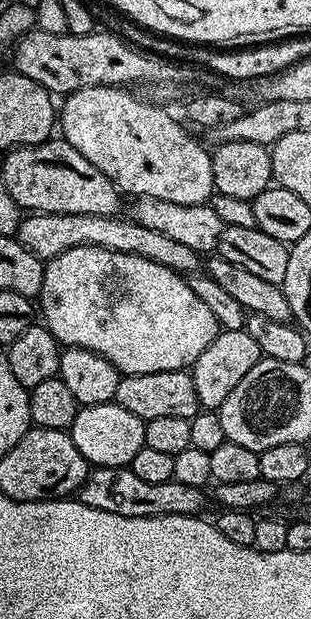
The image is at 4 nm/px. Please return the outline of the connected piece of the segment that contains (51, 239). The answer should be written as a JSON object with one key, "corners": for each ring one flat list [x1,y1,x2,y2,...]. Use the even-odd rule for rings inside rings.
{"corners":[[30,213,19,222,16,238,37,259,43,261,49,261,52,257,64,253,64,249,72,249,76,245,96,245,104,249,148,257,179,273,194,273,200,267,199,252,188,249,188,245,180,245,180,241,172,241,172,237,164,237,164,233,156,233,156,229,144,229,144,225,129,217,88,213]]}

